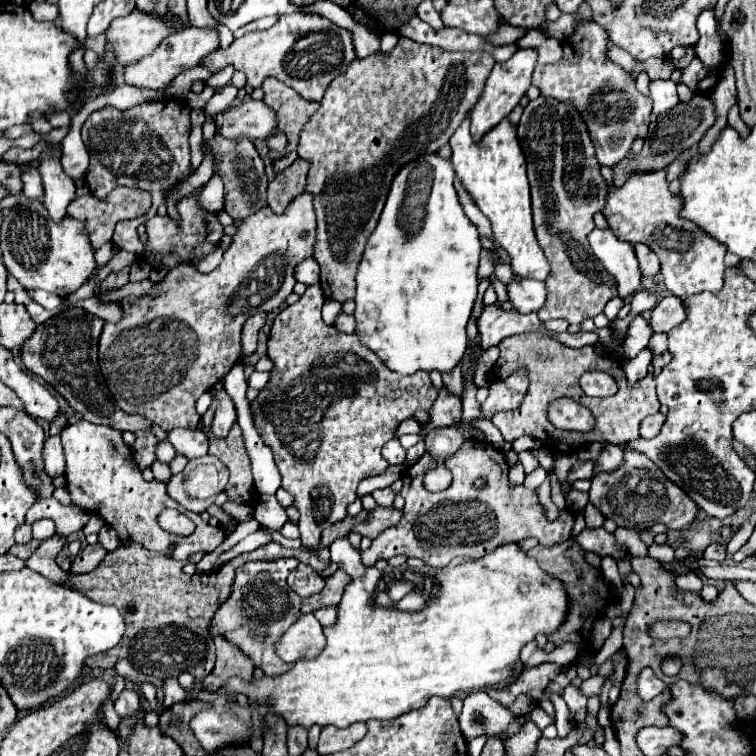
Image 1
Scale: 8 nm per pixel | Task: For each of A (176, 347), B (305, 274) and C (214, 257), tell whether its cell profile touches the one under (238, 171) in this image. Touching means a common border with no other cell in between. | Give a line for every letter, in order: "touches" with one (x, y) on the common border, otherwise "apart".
A: touches (255, 212)
B: apart
C: apart

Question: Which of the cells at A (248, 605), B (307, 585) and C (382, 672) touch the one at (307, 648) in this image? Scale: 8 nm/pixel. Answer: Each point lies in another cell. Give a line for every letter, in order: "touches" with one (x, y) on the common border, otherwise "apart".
A: touches (283, 634)
B: apart
C: touches (319, 654)

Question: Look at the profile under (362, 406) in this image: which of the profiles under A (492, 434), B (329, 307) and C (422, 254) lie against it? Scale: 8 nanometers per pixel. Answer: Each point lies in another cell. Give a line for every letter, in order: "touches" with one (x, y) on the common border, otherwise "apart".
A: apart
B: touches (322, 317)
C: touches (383, 361)

